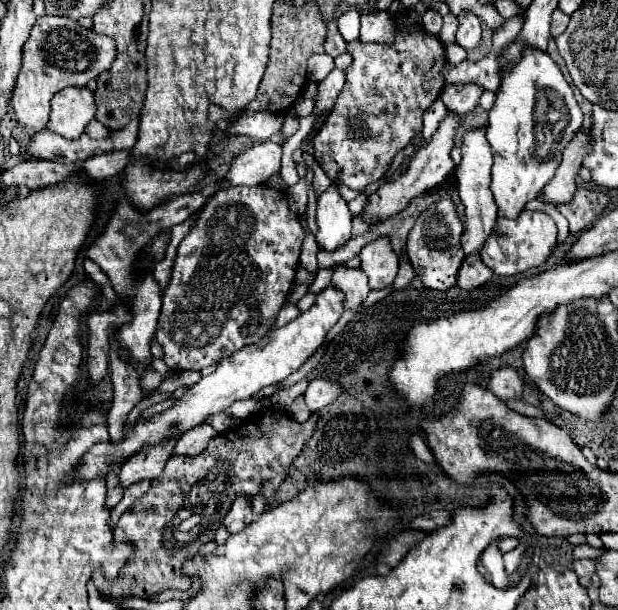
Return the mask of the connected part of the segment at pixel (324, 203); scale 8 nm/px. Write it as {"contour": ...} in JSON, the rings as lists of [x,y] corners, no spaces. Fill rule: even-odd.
{"contour":[[[331,185],[319,199],[317,199],[317,245],[323,251],[335,251],[343,243],[351,239],[351,211],[347,209],[345,199],[337,193],[337,187]]]}

